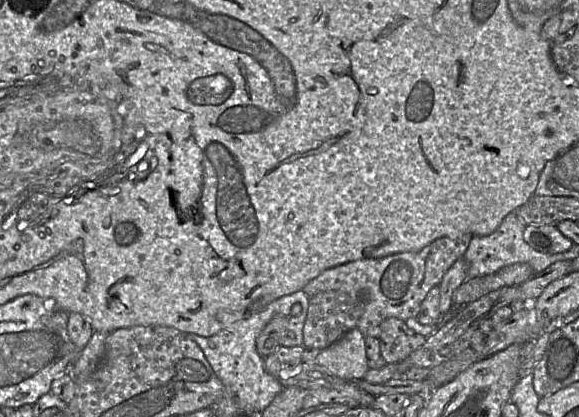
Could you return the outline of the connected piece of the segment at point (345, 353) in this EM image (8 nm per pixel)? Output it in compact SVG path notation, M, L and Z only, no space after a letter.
M358 327L351 329L338 341L322 349L316 363L345 381L363 379L369 370L363 333Z

